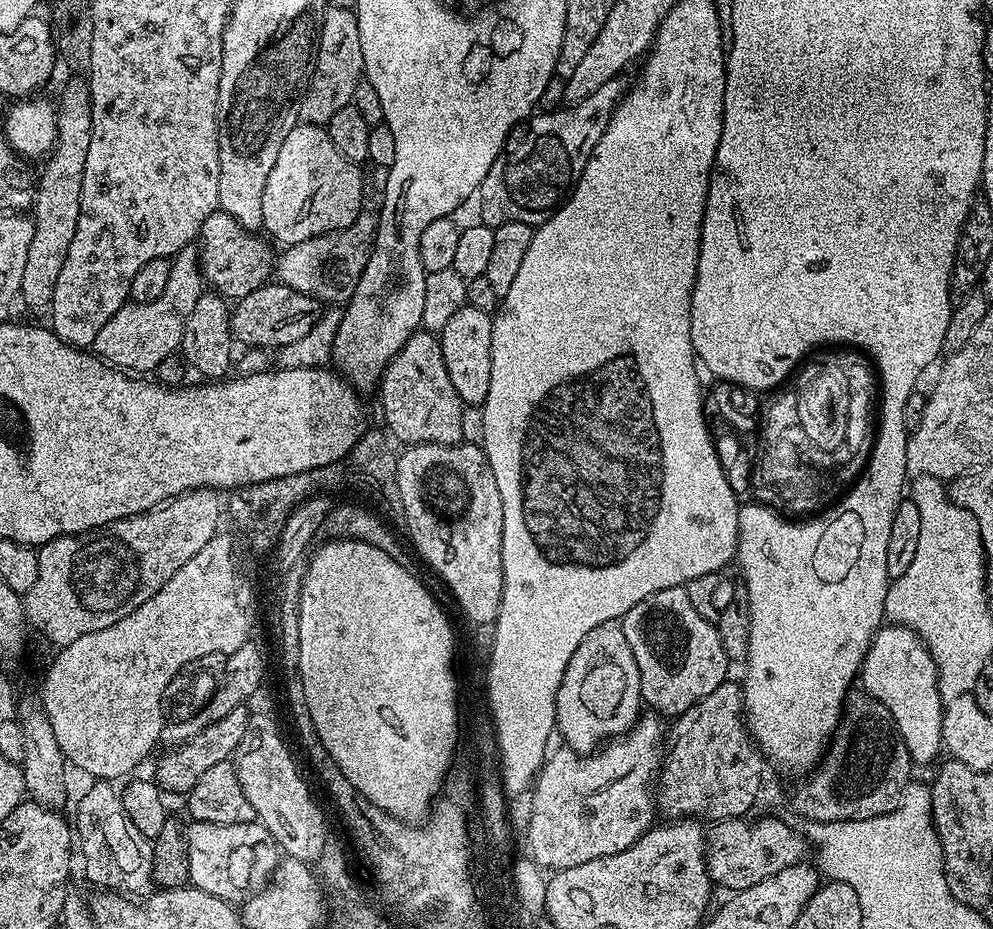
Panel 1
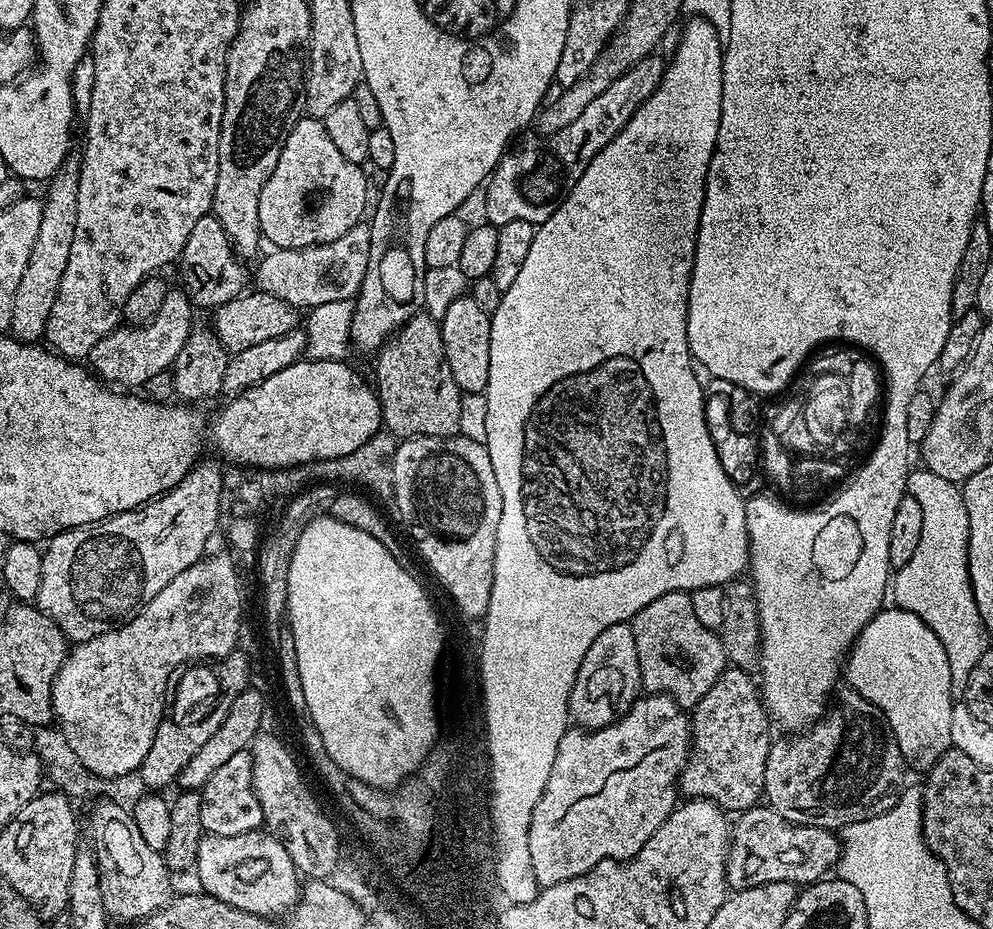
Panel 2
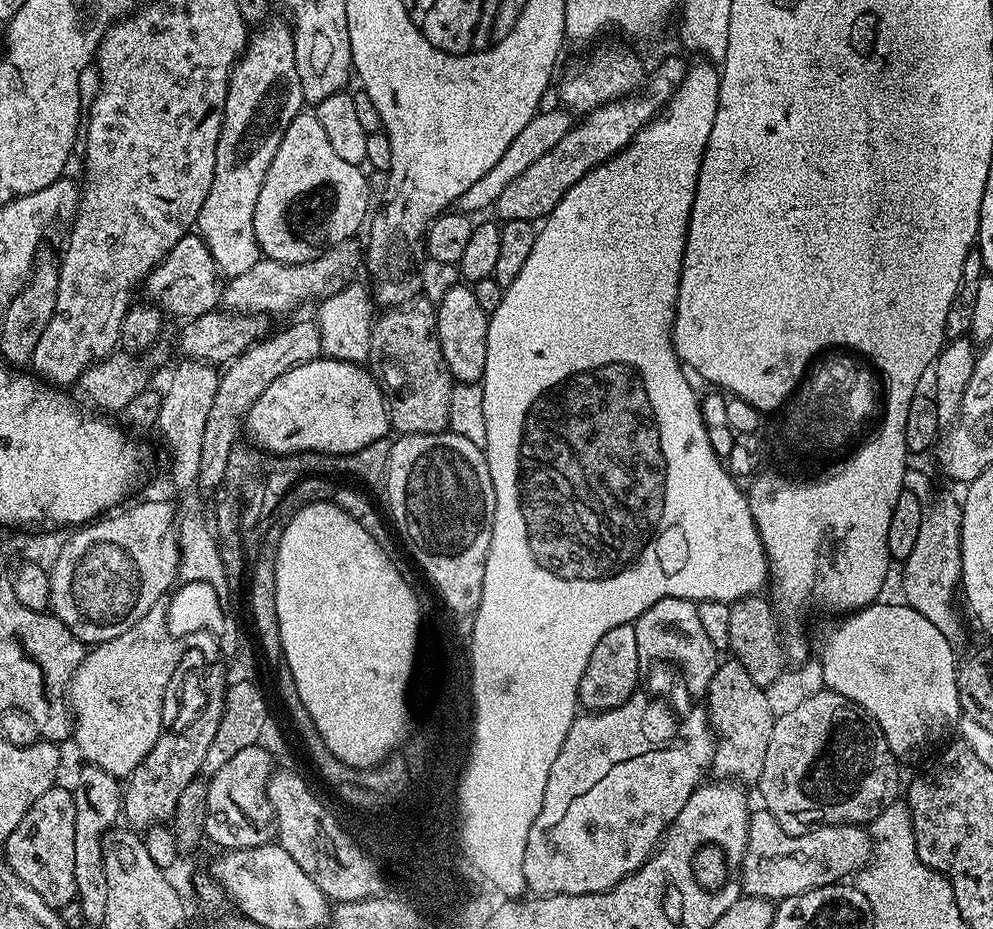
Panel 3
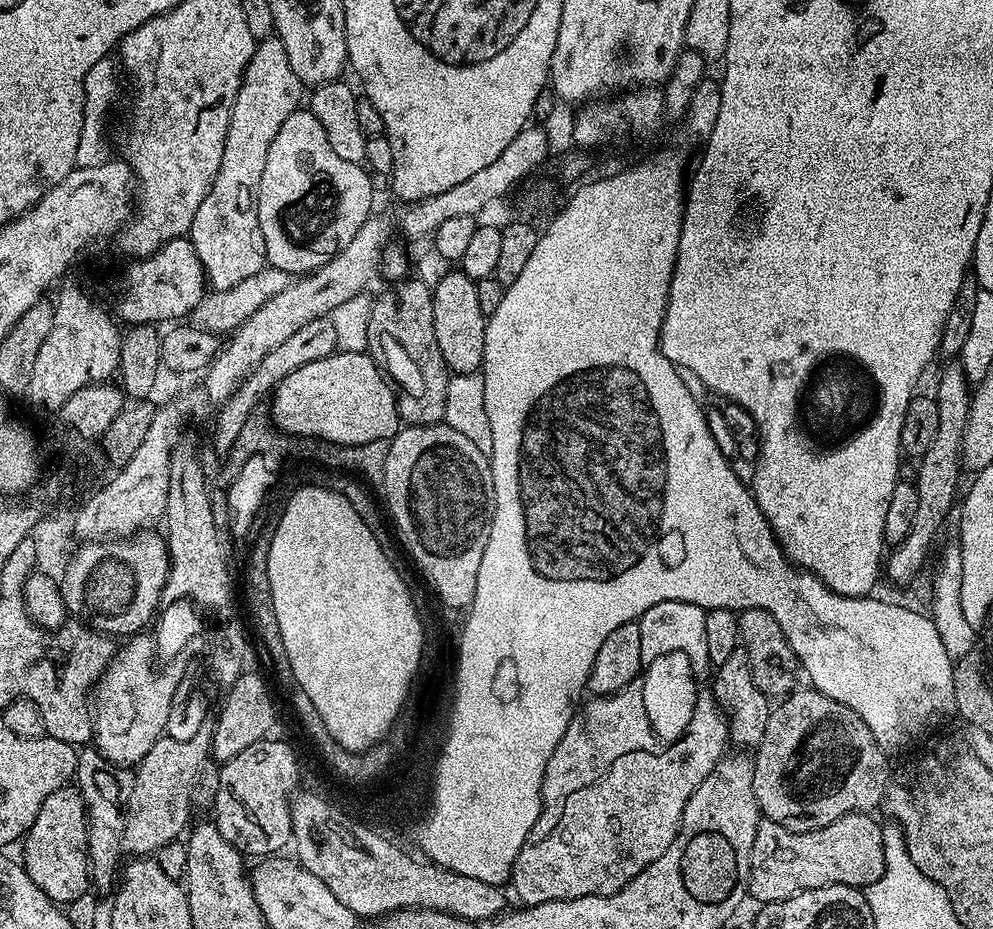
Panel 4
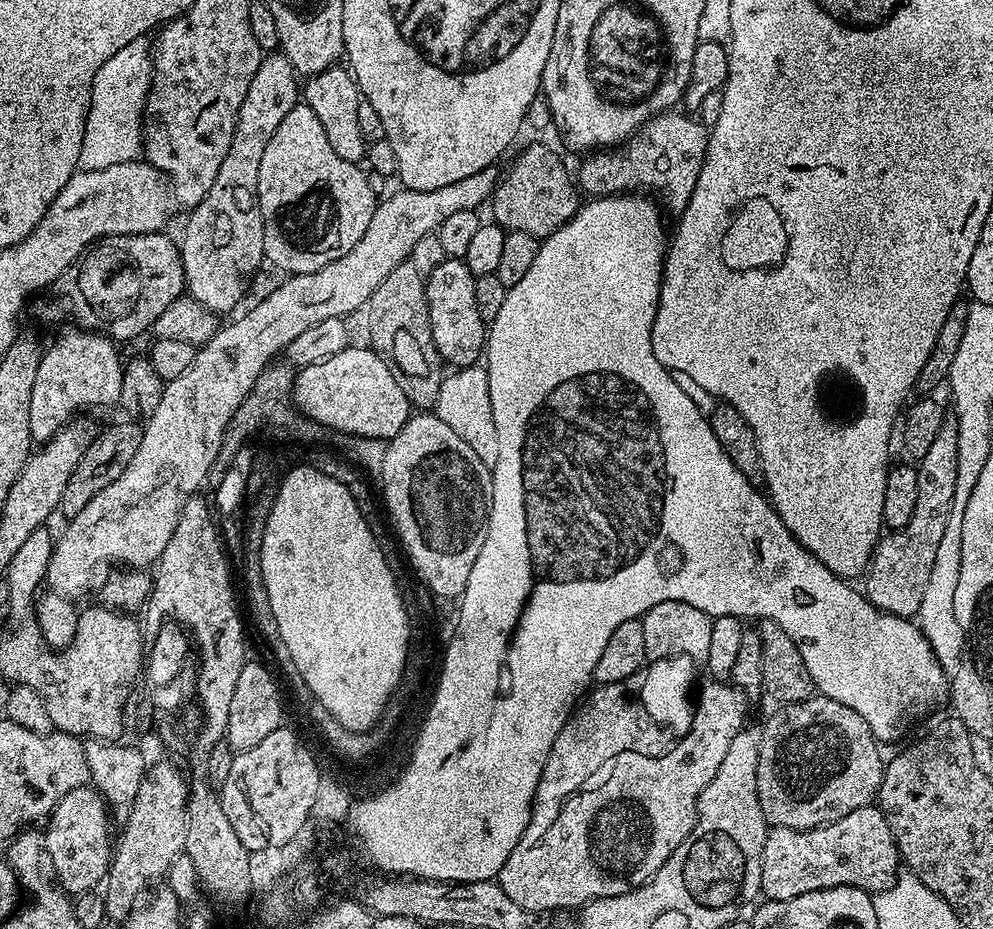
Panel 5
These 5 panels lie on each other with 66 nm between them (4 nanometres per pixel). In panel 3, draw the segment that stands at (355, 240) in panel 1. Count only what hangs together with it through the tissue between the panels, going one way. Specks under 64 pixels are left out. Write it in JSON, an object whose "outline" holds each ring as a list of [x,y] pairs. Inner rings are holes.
{"outline":[[[345,242],[320,253],[318,258],[301,264],[287,264],[262,258],[246,270],[246,274],[231,277],[222,290],[222,304],[230,312],[259,312],[273,314],[284,312],[303,300],[319,301],[333,295],[353,283],[356,267],[361,267],[362,252],[355,248],[355,243]]]}

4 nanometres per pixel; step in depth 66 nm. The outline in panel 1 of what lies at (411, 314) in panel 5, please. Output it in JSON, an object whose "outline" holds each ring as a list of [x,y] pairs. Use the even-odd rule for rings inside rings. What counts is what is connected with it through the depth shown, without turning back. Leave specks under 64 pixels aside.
{"outline":[[[417,330],[394,354],[378,385],[380,408],[384,411],[387,431],[401,440],[401,445],[458,444],[463,441],[462,416],[465,405],[446,374],[446,358],[442,358],[439,335]]]}

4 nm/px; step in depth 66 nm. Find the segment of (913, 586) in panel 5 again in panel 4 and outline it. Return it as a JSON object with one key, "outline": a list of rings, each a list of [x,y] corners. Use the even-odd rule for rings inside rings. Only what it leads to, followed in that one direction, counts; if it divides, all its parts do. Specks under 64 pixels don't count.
{"outline":[[[948,362],[945,364],[948,365],[945,366],[944,373],[941,374],[940,381],[936,384],[936,392],[934,391],[934,399],[938,406],[938,434],[934,434],[934,446],[930,446],[930,450],[926,450],[926,454],[919,457],[918,463],[915,465],[916,479],[914,483],[918,490],[918,510],[914,517],[914,526],[910,526],[910,534],[906,536],[903,542],[895,545],[886,556],[886,576],[889,576],[896,584],[908,584],[919,574],[920,567],[923,566],[924,559],[927,558],[928,551],[931,550],[932,543],[935,542],[936,535],[939,534],[940,527],[944,524],[944,519],[951,512],[953,515],[954,505],[958,500],[958,492],[956,496],[956,483],[960,480],[960,468],[962,469],[960,447],[964,441],[964,431],[966,430],[966,422],[968,421],[970,381],[959,363]]]}

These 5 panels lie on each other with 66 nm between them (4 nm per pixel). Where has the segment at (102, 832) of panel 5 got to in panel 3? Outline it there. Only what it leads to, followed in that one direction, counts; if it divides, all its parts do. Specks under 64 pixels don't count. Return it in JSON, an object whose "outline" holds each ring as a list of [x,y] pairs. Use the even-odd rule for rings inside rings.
{"outline":[[[53,786],[30,806],[30,810],[22,818],[10,834],[6,845],[8,865],[30,886],[30,890],[38,890],[50,907],[59,910],[67,903],[77,899],[76,878],[74,876],[74,795],[61,786]]]}

